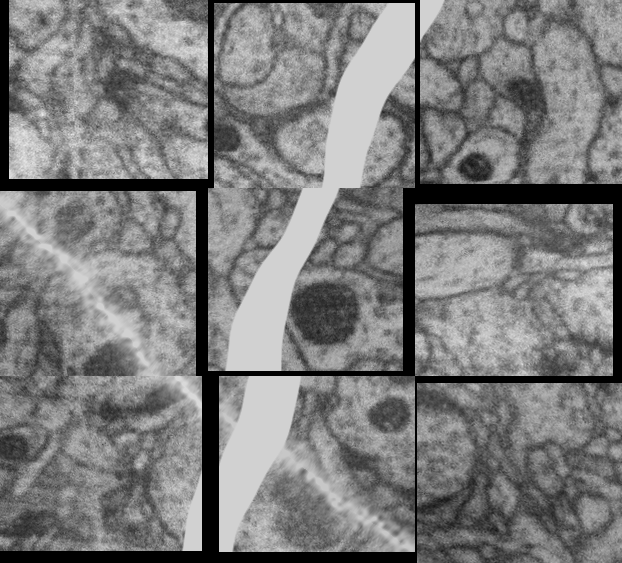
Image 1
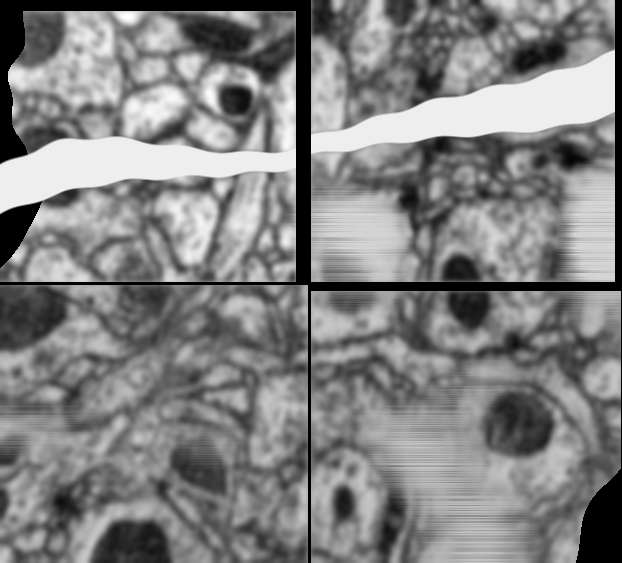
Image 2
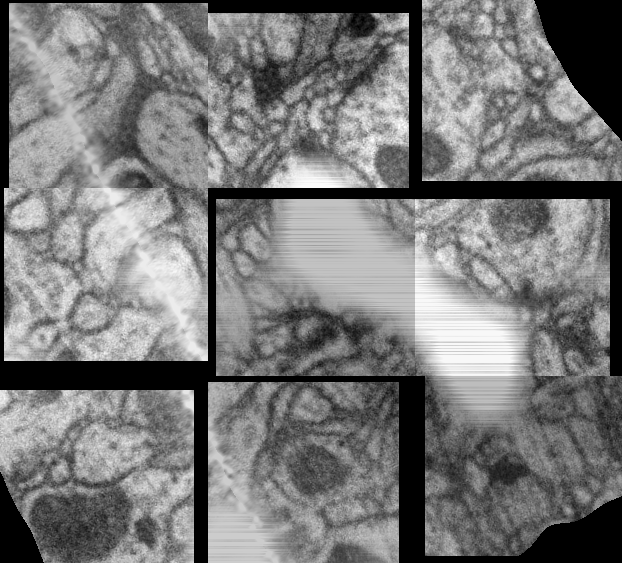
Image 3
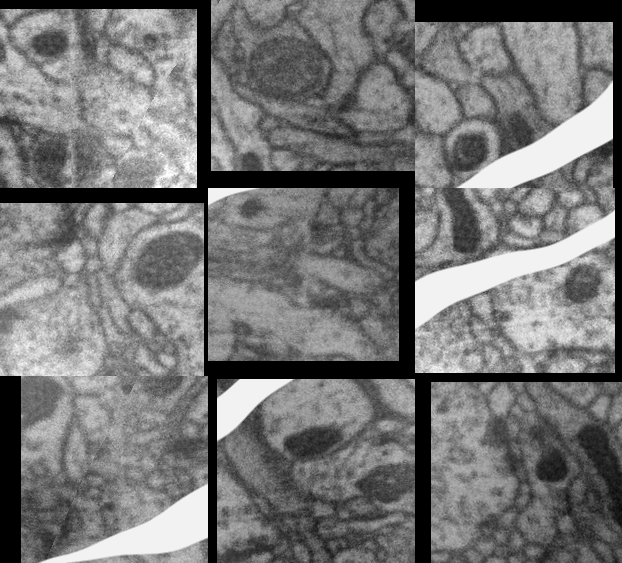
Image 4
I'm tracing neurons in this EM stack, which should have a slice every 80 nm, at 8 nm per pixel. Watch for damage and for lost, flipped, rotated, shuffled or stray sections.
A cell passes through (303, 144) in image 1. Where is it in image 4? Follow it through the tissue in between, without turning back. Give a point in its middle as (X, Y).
(382, 104)

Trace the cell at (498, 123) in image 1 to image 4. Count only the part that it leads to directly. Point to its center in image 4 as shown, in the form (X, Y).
(477, 102)

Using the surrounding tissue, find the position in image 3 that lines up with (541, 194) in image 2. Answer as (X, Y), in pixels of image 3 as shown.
(391, 47)

